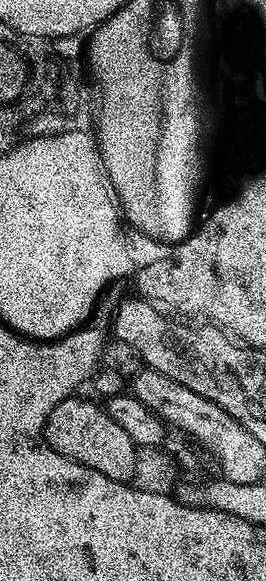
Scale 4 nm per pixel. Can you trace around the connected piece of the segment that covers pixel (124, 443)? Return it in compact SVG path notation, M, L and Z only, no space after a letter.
M80 395L66 398L54 407L54 411L50 411L44 424L44 443L58 455L90 467L115 481L128 483L134 475L138 446L122 427L110 419L105 408L100 406L99 409L94 402L83 401Z

